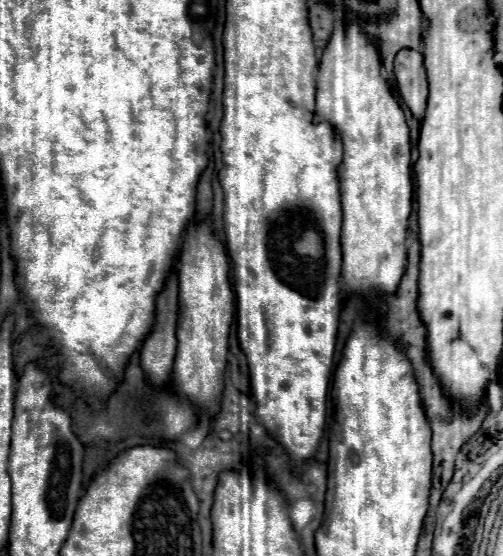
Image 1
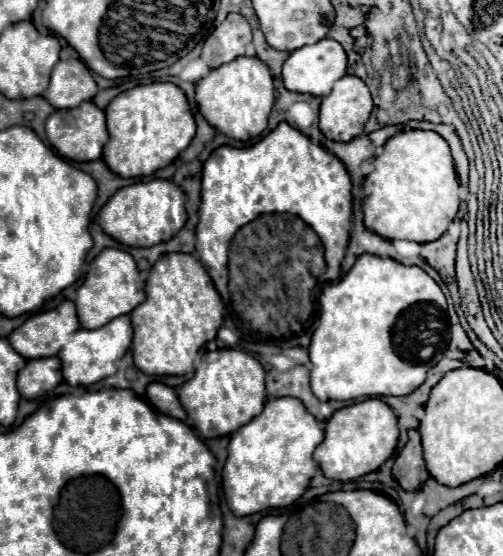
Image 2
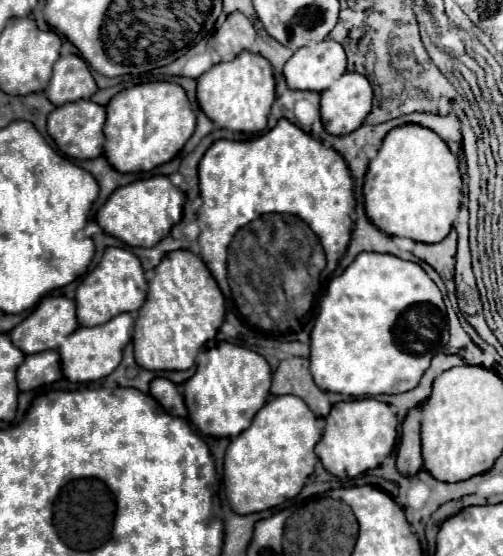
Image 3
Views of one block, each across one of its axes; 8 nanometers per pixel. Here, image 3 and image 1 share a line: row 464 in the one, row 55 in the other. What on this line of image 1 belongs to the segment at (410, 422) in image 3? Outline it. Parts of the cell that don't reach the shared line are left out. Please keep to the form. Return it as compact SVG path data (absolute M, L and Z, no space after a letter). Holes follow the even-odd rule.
M400 50L394 58L394 76L402 102L410 108L412 116L422 122L428 100L428 82L422 54L418 50Z

